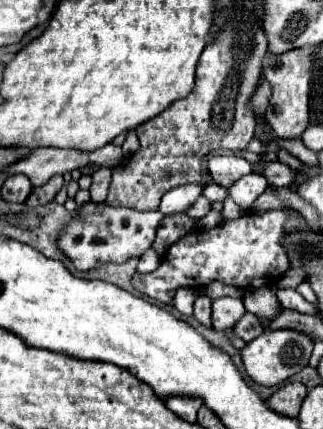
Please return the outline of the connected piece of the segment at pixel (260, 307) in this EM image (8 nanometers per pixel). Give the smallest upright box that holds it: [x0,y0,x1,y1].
[243,287,279,319]

